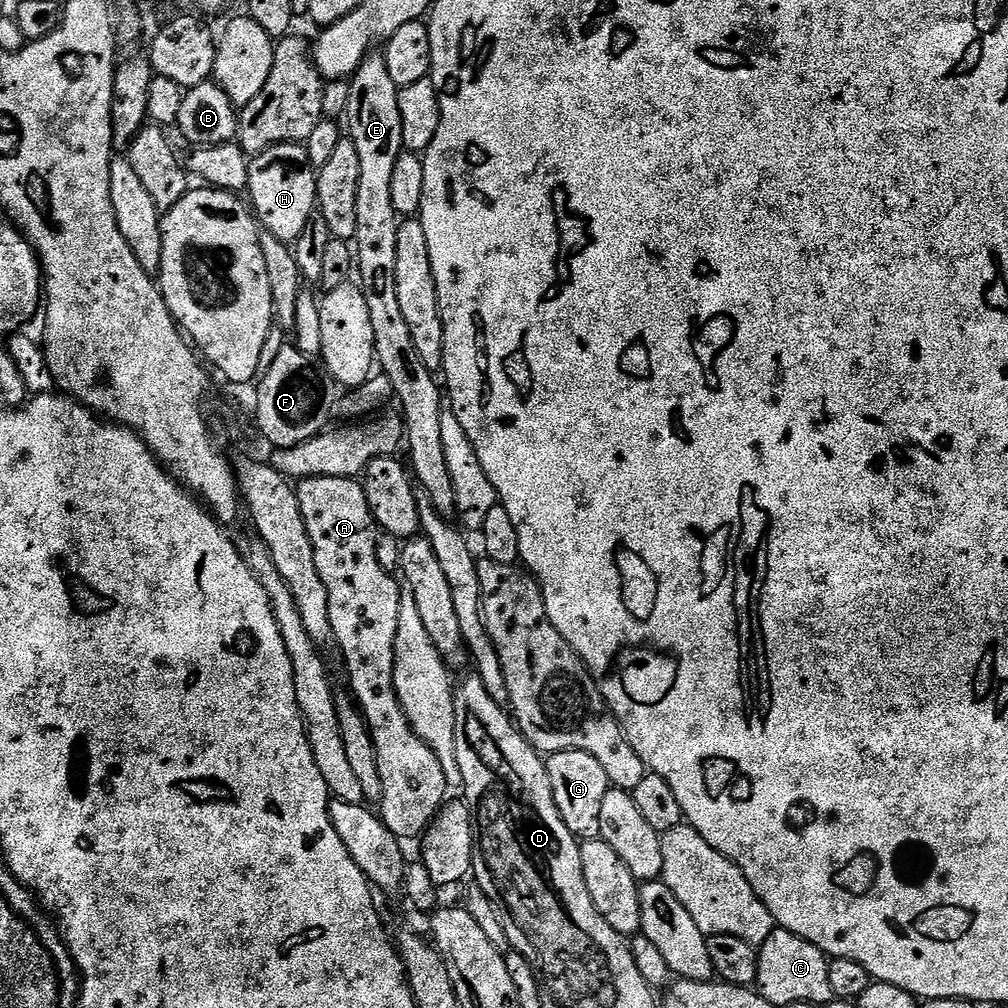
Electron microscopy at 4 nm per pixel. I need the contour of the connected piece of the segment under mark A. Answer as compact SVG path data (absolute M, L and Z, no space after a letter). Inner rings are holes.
M307 476L305 480L299 481L295 485L295 495L298 500L298 506L301 510L301 520L304 523L306 534L310 540L310 546L314 552L314 566L318 572L318 578L321 579L322 586L328 592L328 610L330 616L330 626L334 630L334 638L338 638L338 646L344 655L343 671L348 671L348 684L350 695L356 702L356 707L364 716L364 722L368 726L368 733L372 739L374 754L378 768L378 775L381 779L382 792L378 801L378 815L384 821L384 825L388 827L393 834L401 841L407 842L415 838L420 838L428 828L428 824L435 818L436 812L442 803L446 800L444 791L450 788L446 774L442 774L442 762L438 762L438 758L434 758L434 752L416 734L412 732L406 714L402 710L402 706L396 701L396 691L394 690L394 658L396 657L396 634L398 632L398 606L400 605L400 597L402 595L401 585L398 583L395 575L388 576L389 569L380 563L376 555L376 543L378 539L378 529L375 520L372 519L372 511L366 502L366 494L364 493L363 483L359 479L343 476L342 478L330 478L329 476Z

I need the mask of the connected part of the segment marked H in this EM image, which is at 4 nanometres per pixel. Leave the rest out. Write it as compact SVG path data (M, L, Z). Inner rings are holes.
M300 142L272 144L262 152L257 152L248 161L248 186L246 189L250 207L263 231L274 234L283 244L291 245L300 236L308 219L317 211L316 172L308 163L308 150Z

